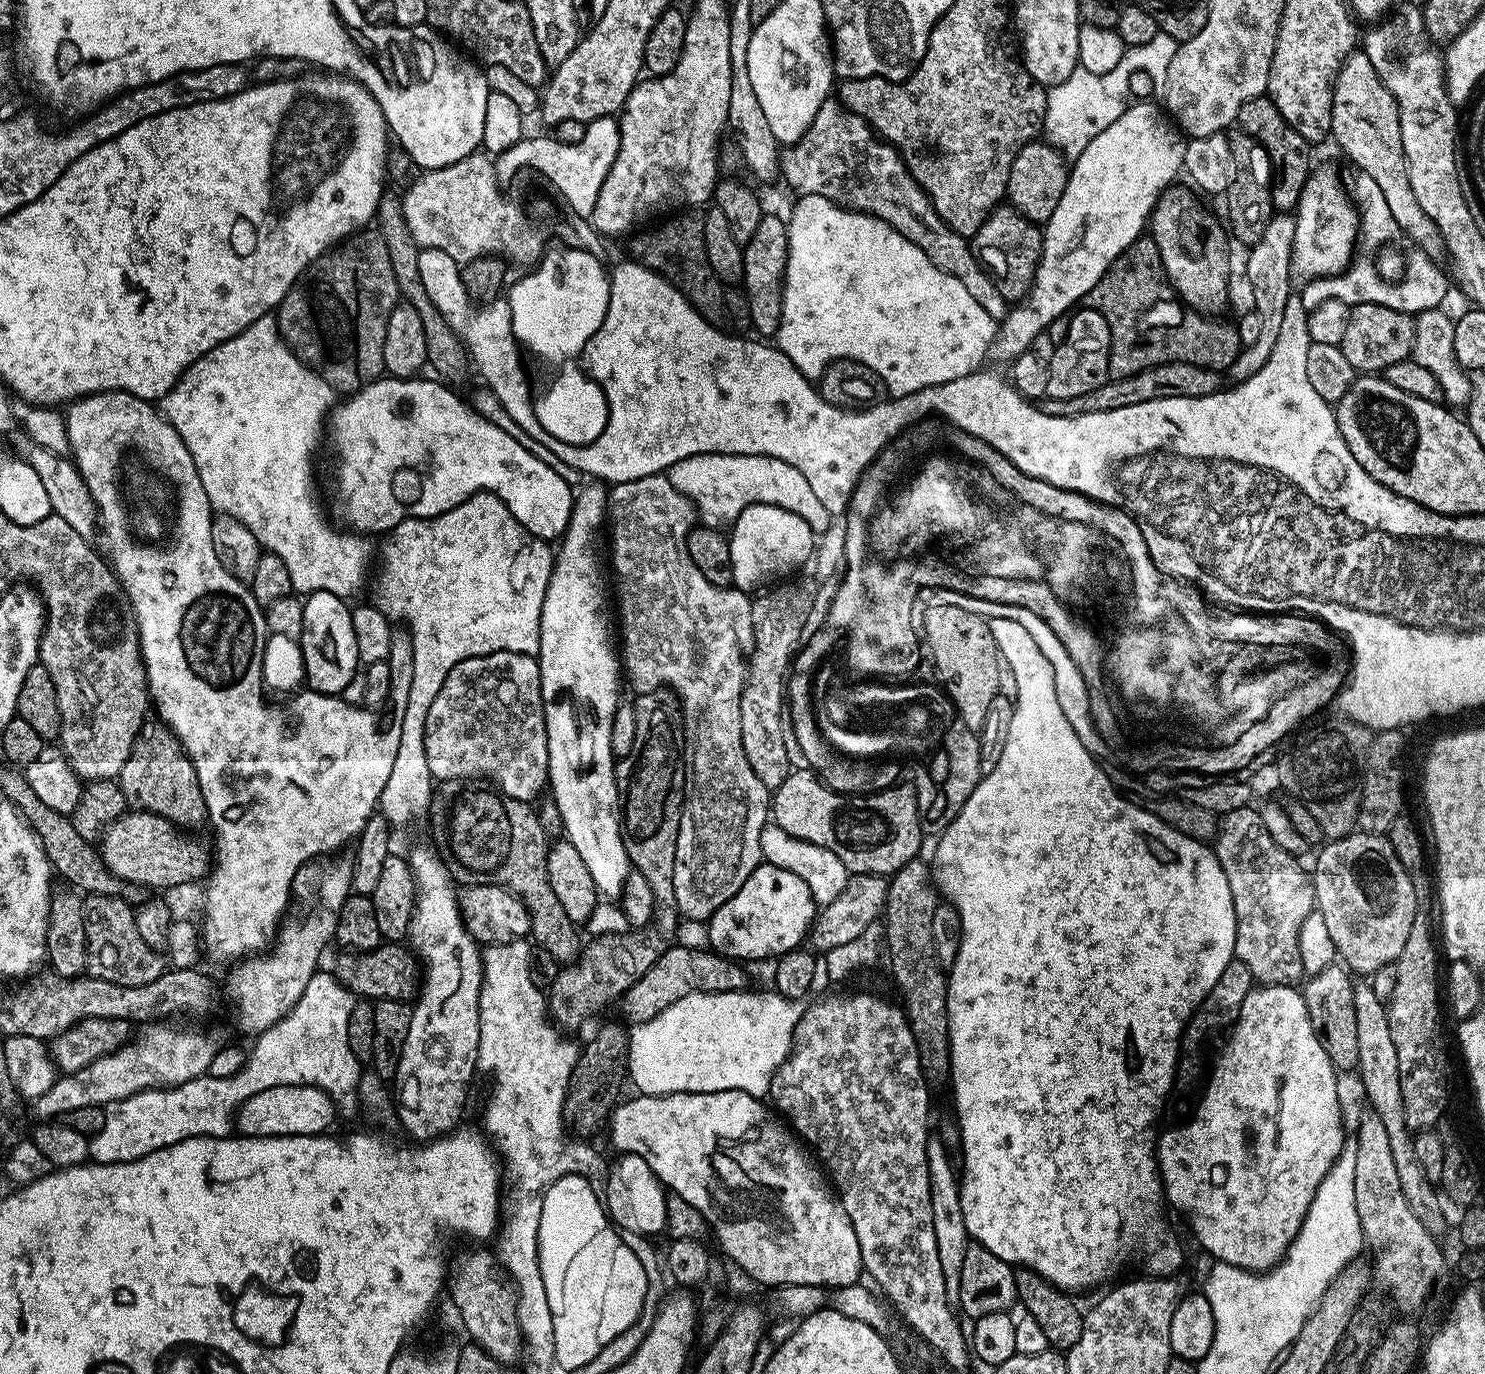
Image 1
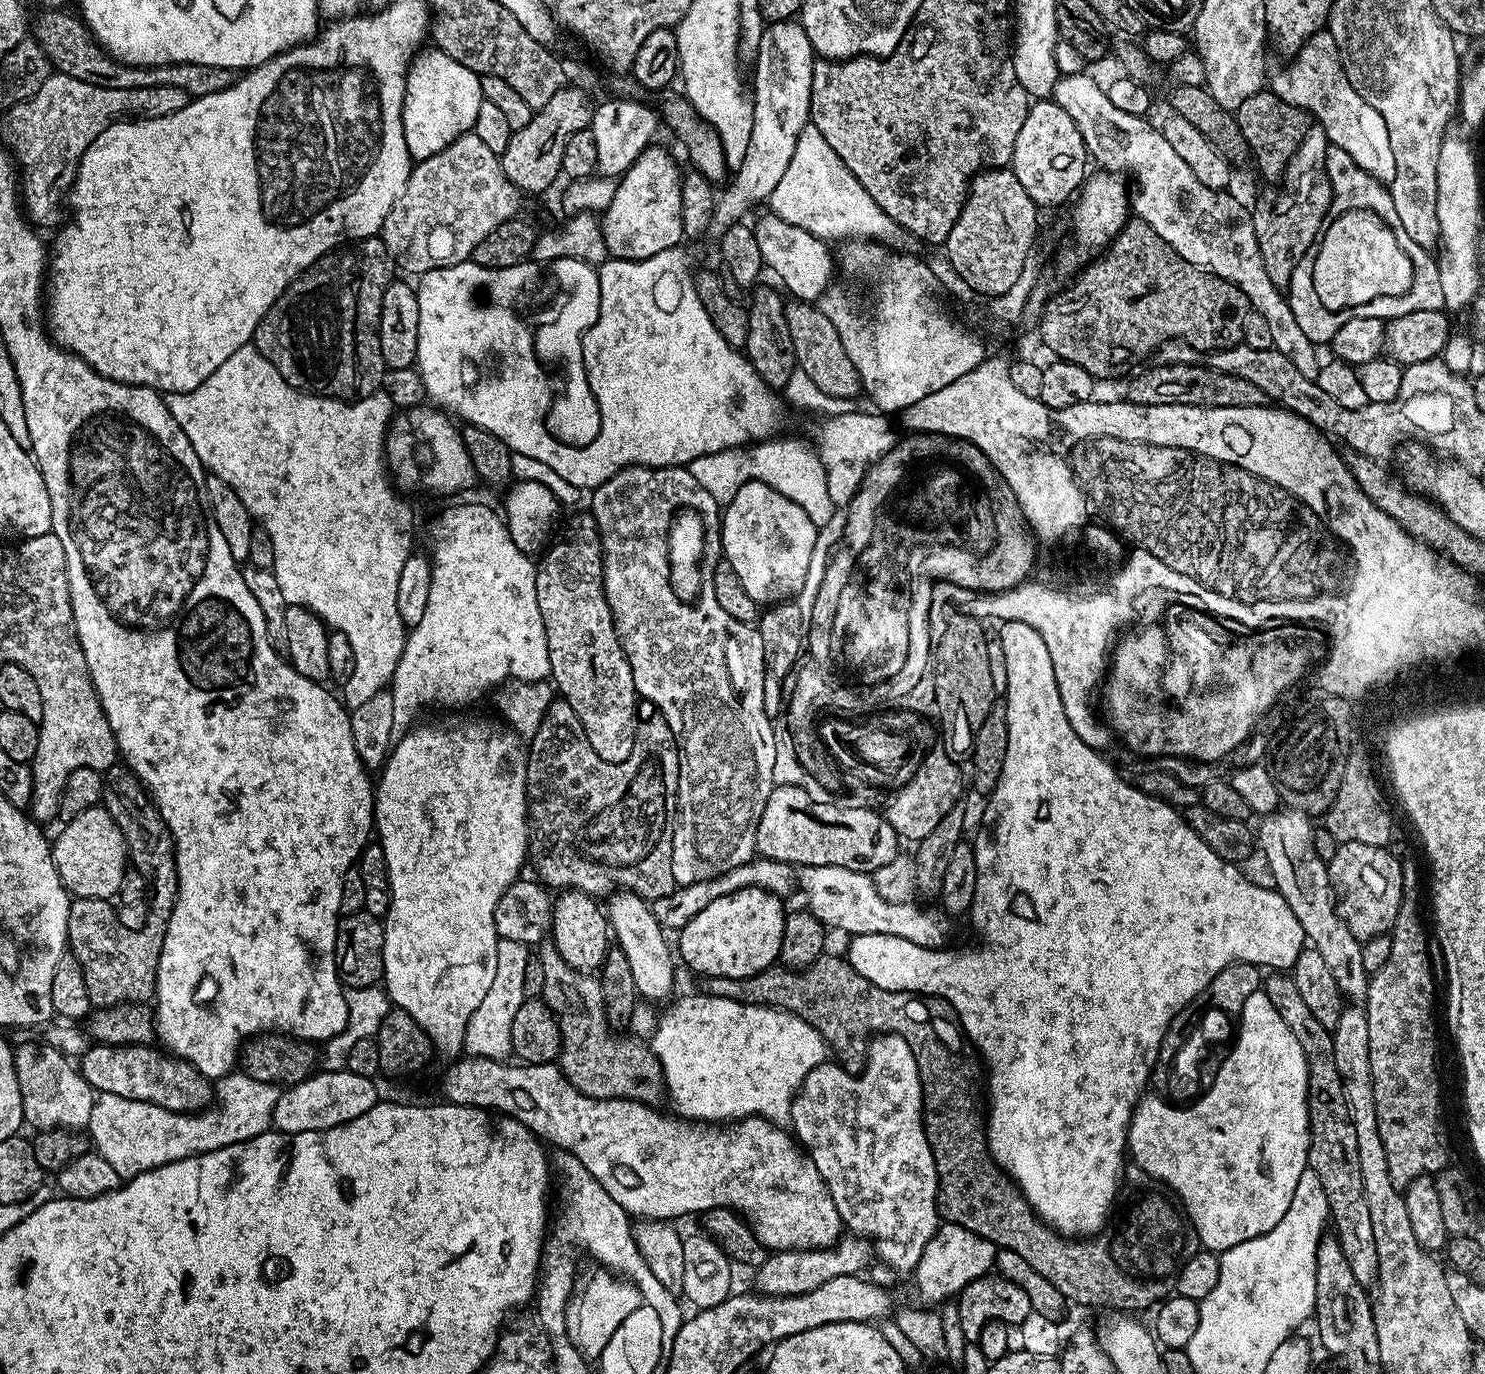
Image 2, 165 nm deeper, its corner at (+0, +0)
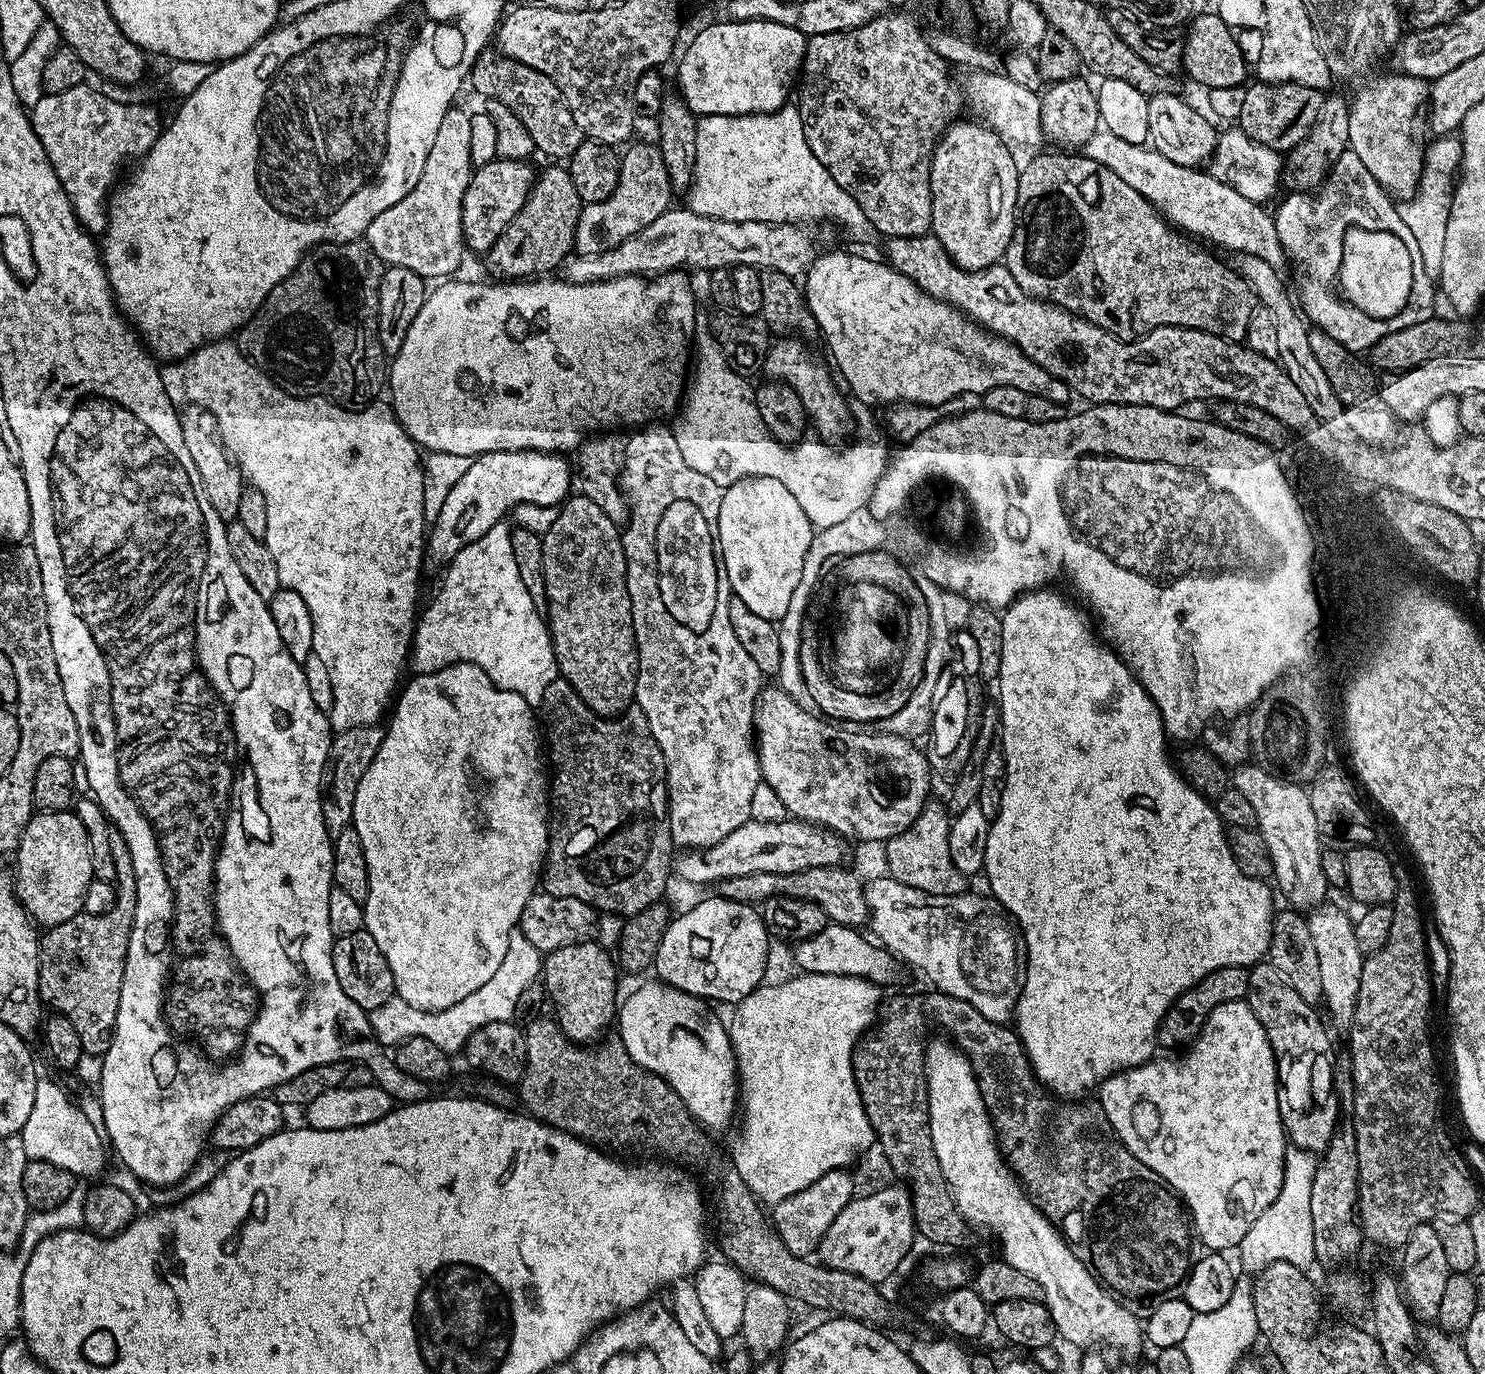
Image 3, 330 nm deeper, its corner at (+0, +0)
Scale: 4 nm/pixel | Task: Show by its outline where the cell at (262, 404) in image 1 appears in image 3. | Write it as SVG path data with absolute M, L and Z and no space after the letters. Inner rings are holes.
M228 338L209 342L179 362L165 363L160 368L160 377L164 380L166 394L172 399L173 404L183 405L183 400L201 404L216 419L214 432L220 443L232 457L245 481L251 487L257 488L262 498L266 498L266 524L262 529L262 539L270 554L274 556L275 565L278 566L280 587L294 590L294 594L300 595L302 602L306 602L306 610L310 610L310 622L314 622L312 652L317 655L322 666L326 666L330 686L333 687L333 706L330 711L333 729L336 732L345 732L358 726L377 723L384 710L386 712L389 709L390 701L397 691L396 678L400 674L400 663L403 660L405 663L409 659L414 625L418 619L416 591L419 590L419 580L422 579L421 564L424 560L426 539L426 525L423 520L423 463L418 445L405 434L404 428L387 403L372 402L359 410L353 410L351 407L341 406L319 396L307 398L294 396L281 387L273 377L257 368L240 351L239 343Z

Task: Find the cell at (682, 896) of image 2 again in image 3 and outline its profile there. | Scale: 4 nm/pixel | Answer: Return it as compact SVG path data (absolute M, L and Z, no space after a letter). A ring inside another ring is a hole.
M844 866L807 868L801 872L779 872L779 874L746 874L738 878L719 881L718 892L726 900L737 900L753 906L759 905L772 896L789 896L799 900L809 900L827 914L831 923L844 924L848 928L855 929L868 924L864 884L854 871L848 868L846 870Z

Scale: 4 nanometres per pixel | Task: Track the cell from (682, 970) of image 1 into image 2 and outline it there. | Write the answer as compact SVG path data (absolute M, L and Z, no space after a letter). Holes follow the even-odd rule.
M825 954L819 956L810 966L802 969L785 968L783 964L777 962L771 968L762 970L757 976L747 976L746 978L722 978L721 976L710 976L703 981L703 991L709 996L717 996L718 998L730 998L734 1002L742 1002L743 1004L760 1004L763 1008L781 1008L784 1012L793 1012L798 1018L802 1018L810 1026L814 1026L814 1030L818 1030L818 1034L822 1034L825 1045L829 1049L836 1051L835 1059L847 1070L853 1074L859 1074L864 1069L864 1062L868 1058L868 1041L877 1034L885 1032L896 1032L902 1038L906 1038L906 1042L910 1046L910 1050L914 1054L914 1062L918 1062L918 1074L922 1082L922 1094L924 1095L924 1115L926 1117L926 1138L930 1142L930 1150L936 1159L936 1169L938 1170L938 1194L936 1195L937 1209L947 1223L956 1224L960 1228L970 1230L976 1236L986 1238L992 1244L995 1244L997 1249L1005 1248L1006 1250L1014 1250L1014 1254L1018 1254L1028 1263L1029 1266L1034 1266L1034 1270L1038 1270L1038 1274L1042 1274L1042 1278L1048 1279L1053 1286L1063 1294L1065 1301L1076 1304L1089 1304L1092 1308L1108 1308L1104 1310L1115 1310L1120 1314L1136 1314L1139 1313L1139 1308L1151 1309L1153 1306L1159 1305L1175 1289L1176 1276L1184 1263L1195 1256L1198 1251L1198 1241L1196 1239L1196 1230L1192 1226L1192 1221L1188 1219L1188 1214L1184 1210L1183 1204L1176 1199L1176 1193L1168 1187L1164 1181L1154 1178L1150 1174L1146 1174L1146 1170L1135 1166L1128 1166L1124 1169L1118 1199L1114 1205L1114 1215L1105 1224L1104 1229L1096 1233L1095 1236L1087 1238L1069 1238L1056 1231L1041 1220L1040 1215L1032 1209L1026 1202L1026 1198L1022 1194L1020 1185L996 1163L996 1160L990 1154L988 1149L988 1134L986 1131L986 1120L982 1115L982 1061L975 1048L972 1047L967 1036L964 1035L964 1027L960 1025L960 1020L956 1017L956 1011L953 1010L946 1001L940 999L939 996L922 996L915 992L895 992L894 990L882 990L882 986L874 986L874 982L866 982L866 978L862 978L862 974L858 974L858 970L854 970L854 966L850 966L847 959L843 955L831 956Z

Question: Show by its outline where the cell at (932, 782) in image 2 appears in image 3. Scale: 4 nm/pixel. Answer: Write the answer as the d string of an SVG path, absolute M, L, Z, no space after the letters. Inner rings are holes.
M765 687L761 691L760 699L756 702L754 717L754 736L758 741L760 774L763 783L769 784L778 794L778 798L784 803L785 813L789 817L807 820L810 824L819 824L820 827L837 832L852 842L864 840L886 842L910 827L914 818L918 818L918 814L933 795L932 767L928 764L925 749L915 748L908 736L899 736L887 730L847 732L844 728L847 727L823 715L802 710L801 706L788 697L781 687ZM859 751L865 752L872 760L881 760L888 767L888 776L892 779L892 792L887 792L880 785L875 766L867 764L860 757Z

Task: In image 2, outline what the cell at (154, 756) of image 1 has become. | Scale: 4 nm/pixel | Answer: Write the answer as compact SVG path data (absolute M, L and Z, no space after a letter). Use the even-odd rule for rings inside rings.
M116 770L107 773L102 804L122 830L124 840L128 843L131 863L147 884L142 930L139 927L127 928L121 922L117 909L111 908L113 905L107 900L76 898L68 906L68 948L70 955L78 962L78 966L82 966L82 978L86 978L86 990L96 1008L110 1008L115 1004L148 1002L153 999L156 991L156 971L158 970L160 946L161 942L165 940L166 927L169 925L170 914L174 910L178 891L176 853L172 847L172 835L168 833L168 828L159 815L154 814L150 807L149 797L127 775L125 776L119 776Z

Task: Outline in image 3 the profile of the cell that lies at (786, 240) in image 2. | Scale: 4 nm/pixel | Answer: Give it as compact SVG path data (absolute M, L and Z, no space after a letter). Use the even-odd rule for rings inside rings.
M848 252L821 253L805 273L802 291L813 323L818 330L820 326L837 368L859 403L918 403L940 408L958 394L983 396L997 386L1013 386L1029 396L1070 404L1068 384L1034 363L1012 341L991 334L944 300L925 294L912 279L886 262Z

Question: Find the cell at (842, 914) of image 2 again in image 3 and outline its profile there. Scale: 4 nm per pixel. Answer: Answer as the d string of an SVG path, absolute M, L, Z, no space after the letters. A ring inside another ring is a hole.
M887 875L877 880L870 880L864 884L864 897L866 898L866 906L868 907L868 924L872 928L871 935L883 947L892 953L893 957L905 960L908 964L913 964L926 979L932 983L931 987L937 992L945 992L954 998L962 998L962 1002L970 1002L970 1006L974 1006L974 1010L978 1010L978 1014L982 1014L986 1018L990 1018L990 1022L995 1024L1008 1024L1013 1019L1016 1003L1020 997L1020 991L1024 985L1024 971L1028 965L1028 953L1024 947L1024 941L1018 931L1018 925L1008 911L997 902L991 895L979 896L973 890L965 890L958 893L957 896L939 896L938 894L926 894L922 890L914 890L914 886L906 886L902 882L893 880Z

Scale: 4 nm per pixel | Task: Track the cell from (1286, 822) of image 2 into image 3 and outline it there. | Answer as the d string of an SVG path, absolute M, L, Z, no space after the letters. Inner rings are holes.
M1247 762L1237 767L1231 773L1230 784L1242 790L1244 797L1254 806L1254 814L1258 814L1256 827L1260 829L1262 838L1266 838L1272 859L1272 876L1276 880L1278 892L1280 887L1281 894L1296 910L1311 910L1325 903L1327 896L1324 895L1329 895L1330 889L1322 870L1322 837L1318 822L1314 822L1308 788L1283 780L1256 762Z

